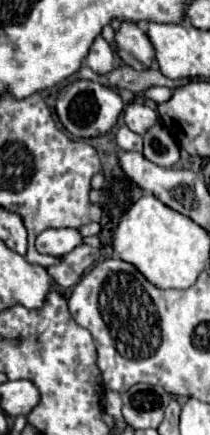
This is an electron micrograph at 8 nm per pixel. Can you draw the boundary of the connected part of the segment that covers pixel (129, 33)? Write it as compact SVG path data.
M121 24L121 30L115 36L117 54L123 62L127 62L135 70L147 70L153 62L153 44L149 44L149 36L145 36L143 26L137 24Z

